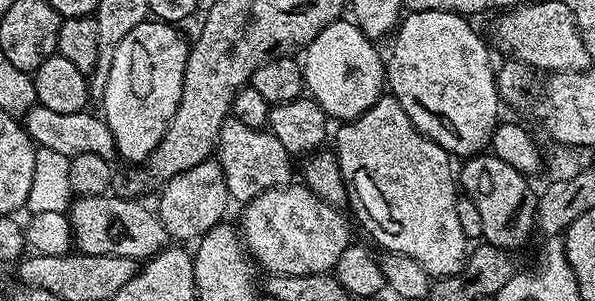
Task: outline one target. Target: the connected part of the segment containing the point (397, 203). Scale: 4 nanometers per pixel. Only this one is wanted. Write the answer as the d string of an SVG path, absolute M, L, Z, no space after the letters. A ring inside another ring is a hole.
M381 96L362 116L347 119L336 134L334 153L340 164L351 197L372 221L372 238L384 252L410 256L418 260L433 279L456 274L464 267L470 253L470 239L462 232L458 221L458 182L454 177L453 159L434 140L430 140L406 116L402 104L391 96Z

